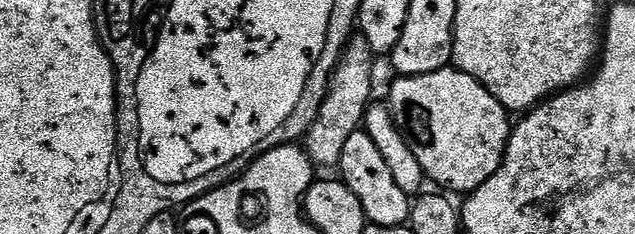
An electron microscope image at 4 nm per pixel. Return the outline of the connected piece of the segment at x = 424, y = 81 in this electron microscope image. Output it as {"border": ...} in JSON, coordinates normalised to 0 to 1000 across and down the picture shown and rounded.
{"border":[[[720,291],[674,308],[668,325],[627,325],[619,342],[611,423],[614,487],[620,500],[624,547],[633,560],[636,598],[649,632],[649,667],[661,684],[661,718],[672,765],[690,791],[685,799],[726,838],[739,833],[756,803],[756,786],[770,778],[794,684],[806,551],[805,491],[791,457],[787,427],[781,427],[781,410],[775,410],[775,393],[769,393],[769,376],[756,363],[748,333]]]}

